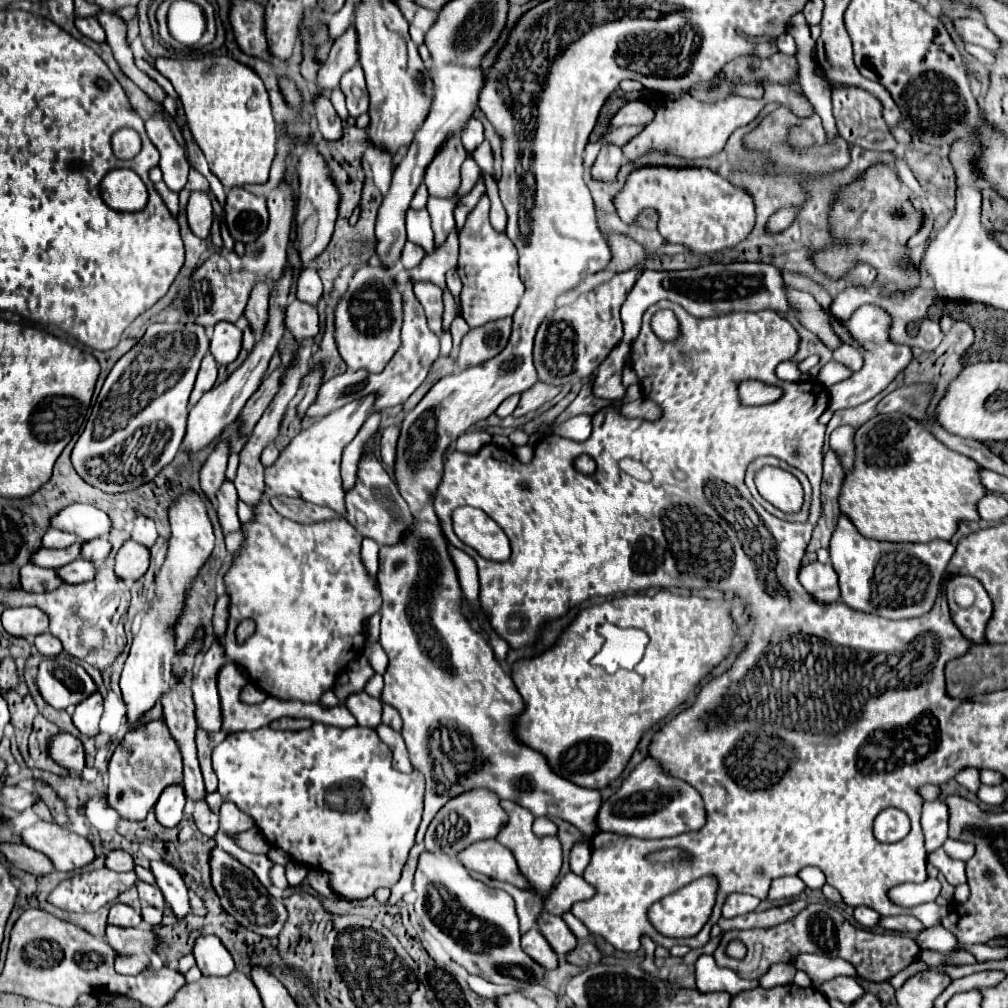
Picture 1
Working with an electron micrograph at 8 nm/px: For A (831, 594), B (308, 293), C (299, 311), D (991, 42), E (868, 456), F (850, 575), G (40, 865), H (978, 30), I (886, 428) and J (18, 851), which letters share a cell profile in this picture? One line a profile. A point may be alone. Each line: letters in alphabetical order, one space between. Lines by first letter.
A
B
C
D H
E I
F
G J

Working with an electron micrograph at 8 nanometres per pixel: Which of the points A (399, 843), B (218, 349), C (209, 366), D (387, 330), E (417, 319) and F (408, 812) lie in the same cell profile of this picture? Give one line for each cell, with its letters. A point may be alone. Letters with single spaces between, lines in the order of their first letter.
A F
B
C
D
E

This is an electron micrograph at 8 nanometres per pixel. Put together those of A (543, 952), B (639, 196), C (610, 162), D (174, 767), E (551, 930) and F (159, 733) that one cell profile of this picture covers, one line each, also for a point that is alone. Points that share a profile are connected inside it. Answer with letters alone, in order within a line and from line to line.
A
B
C
D F
E

